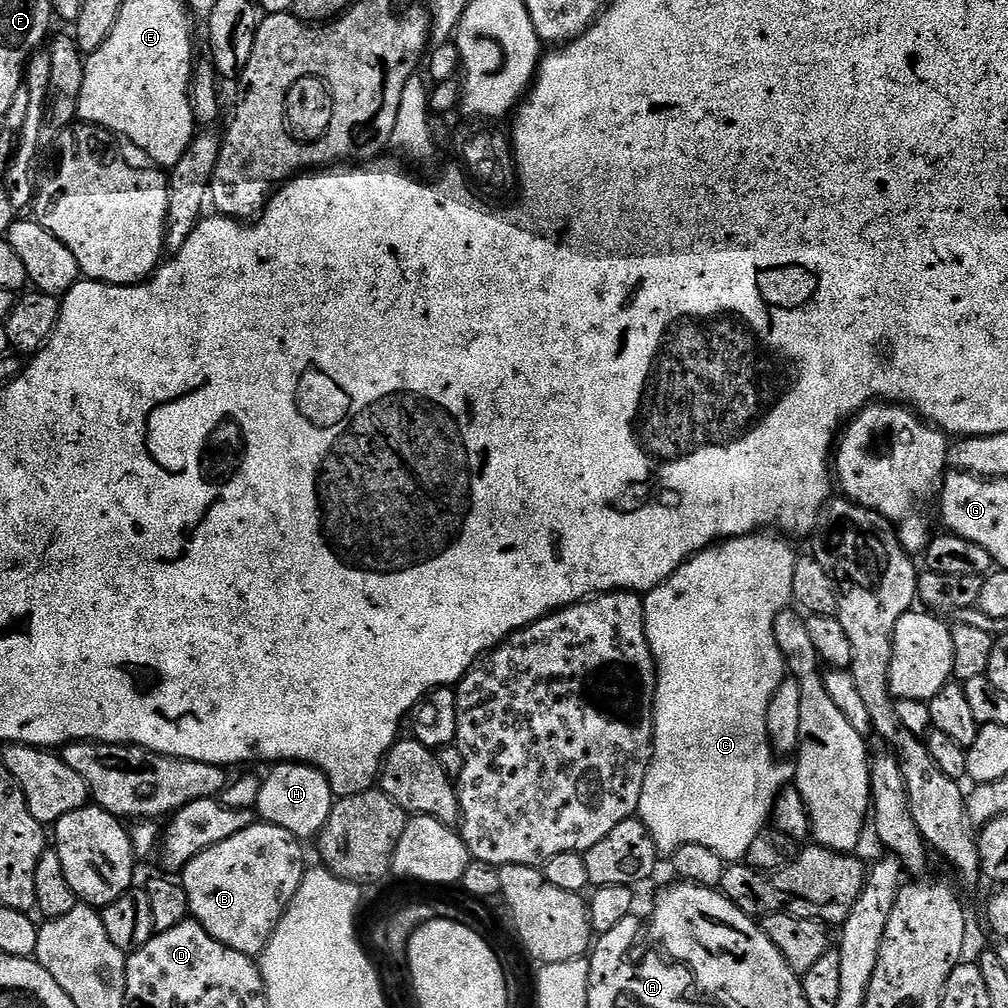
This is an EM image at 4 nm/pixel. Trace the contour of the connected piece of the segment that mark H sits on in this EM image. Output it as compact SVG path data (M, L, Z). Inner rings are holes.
M280 762L267 777L260 781L258 802L255 811L265 824L273 824L282 830L290 830L297 840L307 842L308 839L319 837L326 826L326 818L330 818L330 810L334 803L332 787L327 778L318 769L308 764Z

